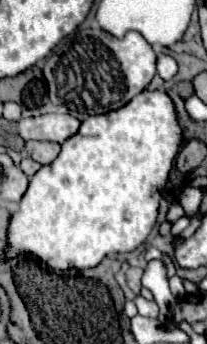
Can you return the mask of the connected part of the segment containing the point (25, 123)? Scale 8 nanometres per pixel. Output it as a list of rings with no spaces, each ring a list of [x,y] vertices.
[[[41,114],[19,120],[19,136],[23,140],[49,140],[63,144],[79,130],[79,120],[71,114]]]

